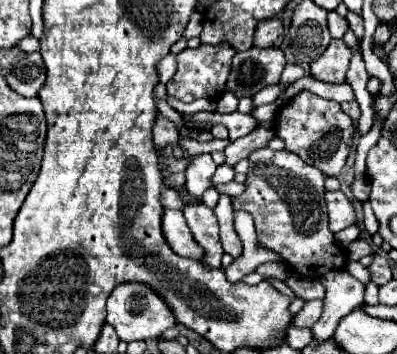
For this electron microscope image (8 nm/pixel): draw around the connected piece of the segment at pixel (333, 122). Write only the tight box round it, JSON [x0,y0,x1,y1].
[276,90,354,176]

